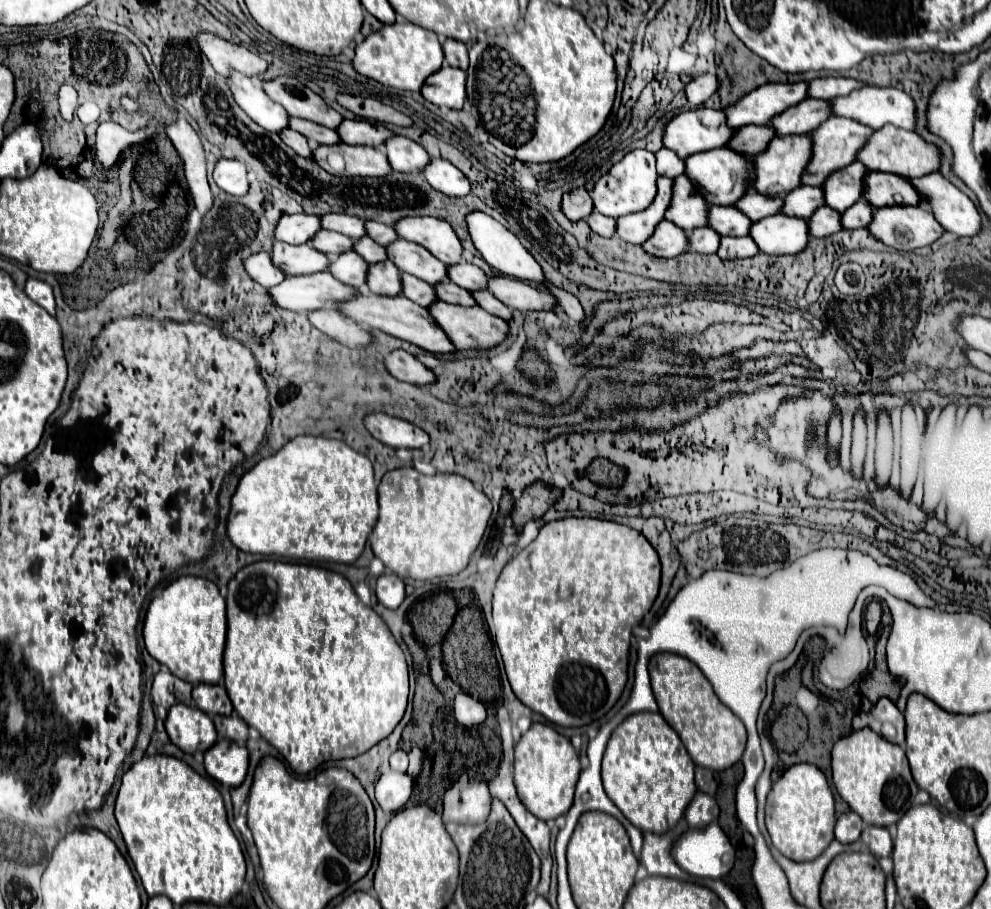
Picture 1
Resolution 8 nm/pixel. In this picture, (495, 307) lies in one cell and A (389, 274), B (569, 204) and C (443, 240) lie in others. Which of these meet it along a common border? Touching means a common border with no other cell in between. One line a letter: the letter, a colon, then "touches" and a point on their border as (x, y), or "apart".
A: apart
B: apart
C: apart

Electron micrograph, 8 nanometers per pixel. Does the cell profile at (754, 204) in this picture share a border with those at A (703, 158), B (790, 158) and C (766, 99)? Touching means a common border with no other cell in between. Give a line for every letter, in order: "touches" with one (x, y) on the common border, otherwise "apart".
A: touches (742, 196)
B: touches (767, 194)
C: apart

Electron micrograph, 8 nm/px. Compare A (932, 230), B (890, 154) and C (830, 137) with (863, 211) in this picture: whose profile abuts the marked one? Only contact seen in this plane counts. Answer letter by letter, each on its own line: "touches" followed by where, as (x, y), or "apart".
A: touches (872, 217)
B: apart
C: apart

